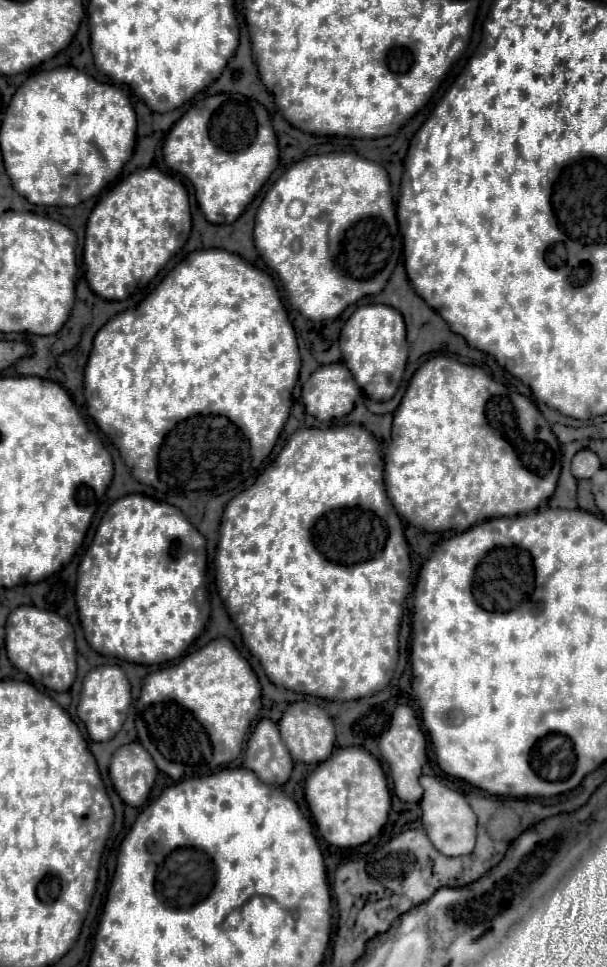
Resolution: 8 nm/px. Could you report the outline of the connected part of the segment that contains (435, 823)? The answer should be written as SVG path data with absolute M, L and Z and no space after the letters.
M421 775L421 785L423 785L423 799L421 799L421 811L423 811L423 827L435 845L435 849L443 855L449 857L459 857L459 855L469 855L475 847L475 833L477 833L477 817L465 797L443 783L439 783L435 777Z

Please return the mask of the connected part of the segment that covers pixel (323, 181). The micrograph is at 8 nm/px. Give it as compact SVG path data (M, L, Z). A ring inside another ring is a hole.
M327 153L311 155L291 165L277 181L275 185L267 191L263 203L259 205L257 209L257 215L255 215L255 229L253 229L253 239L255 239L255 247L261 255L261 259L279 275L281 283L283 283L283 289L287 293L287 299L291 303L293 309L297 309L303 317L311 319L311 321L325 321L325 319L335 319L343 313L343 309L355 301L359 301L361 297L367 297L367 295L377 295L381 293L381 289L385 287L385 283L389 281L399 257L401 257L401 233L399 233L399 227L397 227L397 217L395 217L395 203L393 203L393 195L391 195L391 189L389 189L389 175L385 171L383 165L375 163L375 161L369 161L369 159L363 159L359 157L357 153ZM293 201L301 201L303 206L289 206Z

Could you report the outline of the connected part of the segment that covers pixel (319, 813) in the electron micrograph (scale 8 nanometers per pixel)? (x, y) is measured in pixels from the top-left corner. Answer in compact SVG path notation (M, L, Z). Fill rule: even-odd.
M361 747L335 749L305 781L305 799L321 837L335 847L357 847L375 837L387 823L391 795L381 763Z

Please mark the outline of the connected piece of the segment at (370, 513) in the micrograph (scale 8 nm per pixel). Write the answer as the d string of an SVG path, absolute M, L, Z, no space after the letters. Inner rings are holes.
M361 425L331 426L325 429L300 428L289 437L287 447L279 453L275 463L267 467L257 481L233 497L221 517L219 542L215 555L215 583L220 597L231 611L243 643L261 661L261 667L271 683L277 687L291 689L295 693L307 693L329 701L353 701L361 697L371 697L385 689L397 667L397 637L403 615L403 601L412 590L410 581L411 559L409 545L403 535L403 525L395 513L383 483L383 459L377 449L377 439L367 433Z

